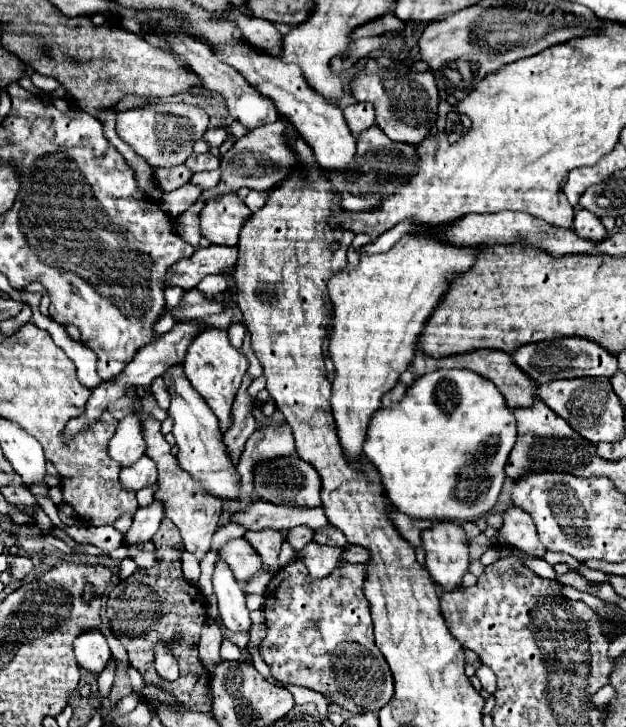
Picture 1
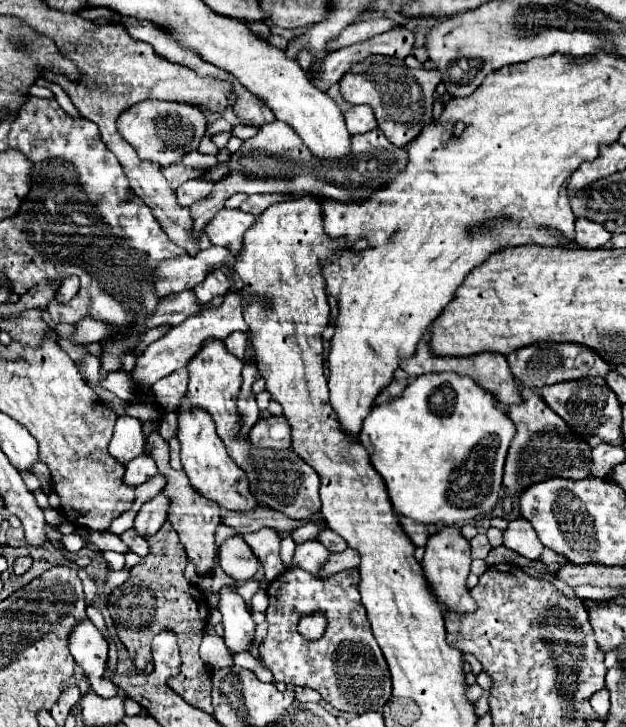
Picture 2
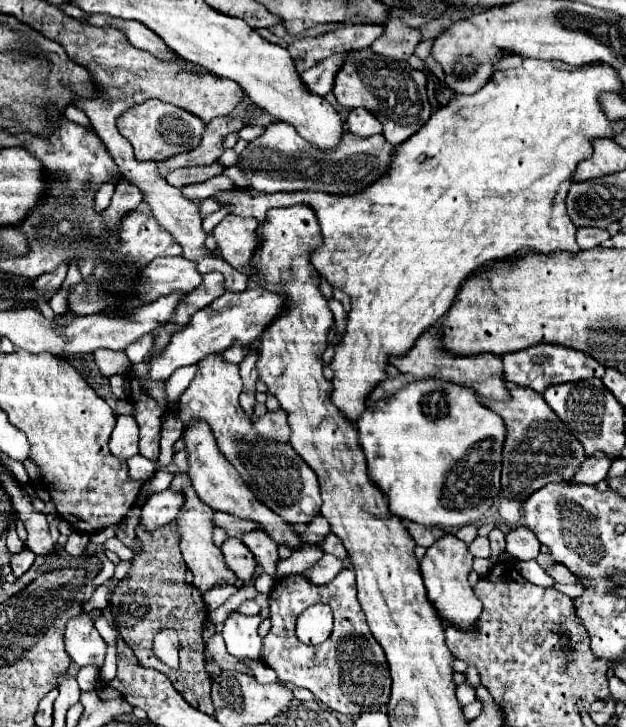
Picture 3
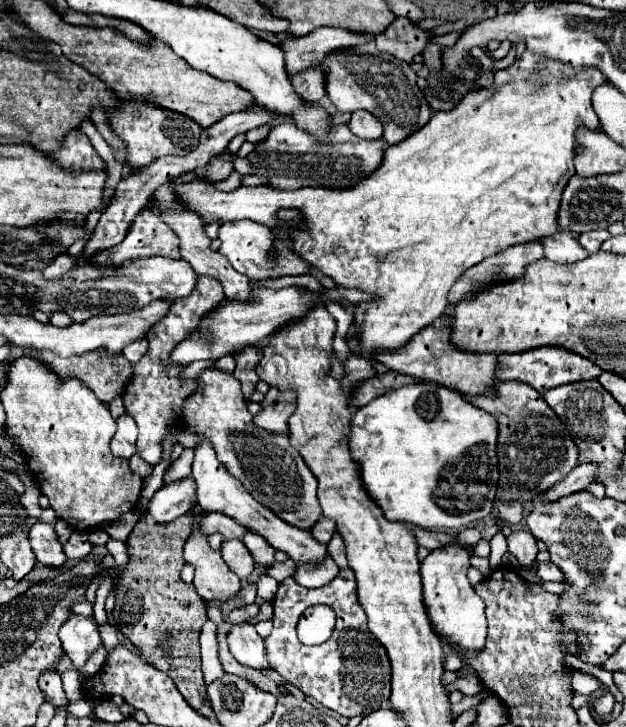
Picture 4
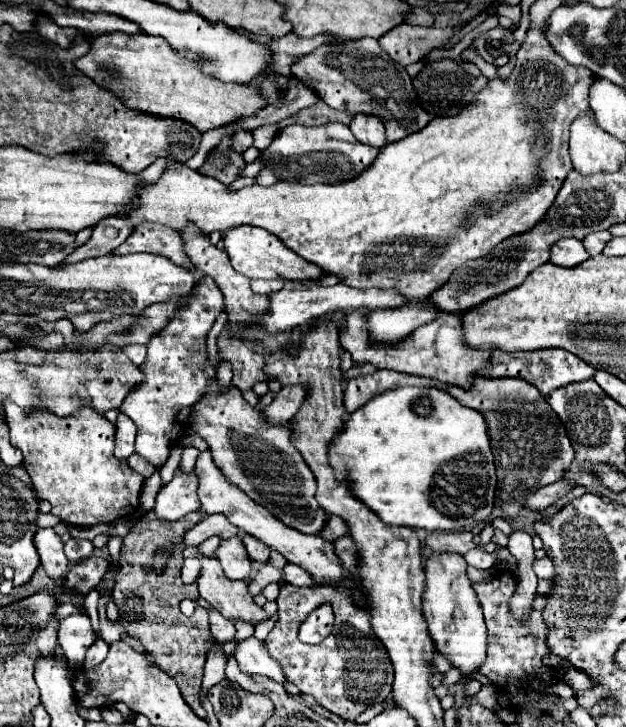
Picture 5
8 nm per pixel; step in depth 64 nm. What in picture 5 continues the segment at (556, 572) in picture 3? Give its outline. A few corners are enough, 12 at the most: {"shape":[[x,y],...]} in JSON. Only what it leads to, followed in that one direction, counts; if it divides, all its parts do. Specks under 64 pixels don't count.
{"shape":[[550,558],[536,560],[538,578],[554,580],[554,564]]}

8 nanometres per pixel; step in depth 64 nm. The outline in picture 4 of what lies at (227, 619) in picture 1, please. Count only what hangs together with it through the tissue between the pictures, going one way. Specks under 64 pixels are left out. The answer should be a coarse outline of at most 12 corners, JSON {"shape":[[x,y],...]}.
{"shape":[[254,624],[234,626],[232,656],[242,666],[272,670]]}

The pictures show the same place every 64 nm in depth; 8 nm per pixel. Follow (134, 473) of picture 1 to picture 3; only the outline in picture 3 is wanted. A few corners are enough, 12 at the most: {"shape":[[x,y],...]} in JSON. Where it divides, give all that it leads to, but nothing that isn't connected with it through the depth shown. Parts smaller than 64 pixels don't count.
{"shape":[[136,454],[128,460],[132,480],[150,480],[156,472],[152,460]]}

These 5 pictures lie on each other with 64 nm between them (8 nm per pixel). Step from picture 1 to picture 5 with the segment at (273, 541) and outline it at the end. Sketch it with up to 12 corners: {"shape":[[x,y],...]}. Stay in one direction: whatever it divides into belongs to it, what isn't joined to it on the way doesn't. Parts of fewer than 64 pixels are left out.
{"shape":[[242,538],[250,560],[268,562],[270,548],[260,540]]}

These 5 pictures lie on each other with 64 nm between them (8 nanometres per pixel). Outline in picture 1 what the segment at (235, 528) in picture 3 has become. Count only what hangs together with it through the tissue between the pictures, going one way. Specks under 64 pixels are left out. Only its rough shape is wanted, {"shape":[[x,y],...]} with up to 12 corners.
{"shape":[[254,502],[232,514],[246,530],[328,526],[322,508],[298,510]]}

